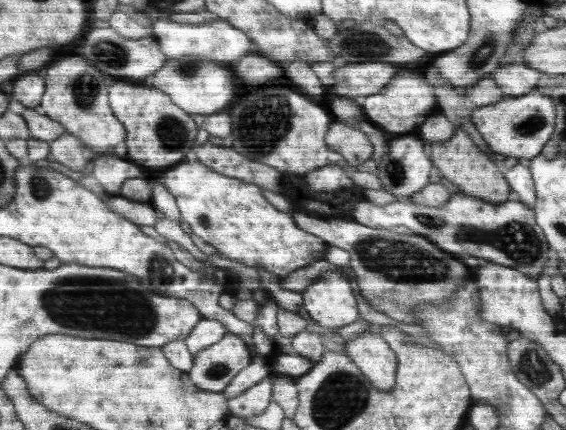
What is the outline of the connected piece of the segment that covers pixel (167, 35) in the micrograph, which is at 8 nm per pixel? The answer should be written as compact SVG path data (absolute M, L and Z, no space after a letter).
M216 18L212 23L200 25L180 23L172 20L156 20L152 23L152 35L160 45L160 51L167 59L178 59L184 55L194 55L200 59L210 59L220 63L222 67L236 63L254 48L252 39L241 29L230 25L226 19Z

